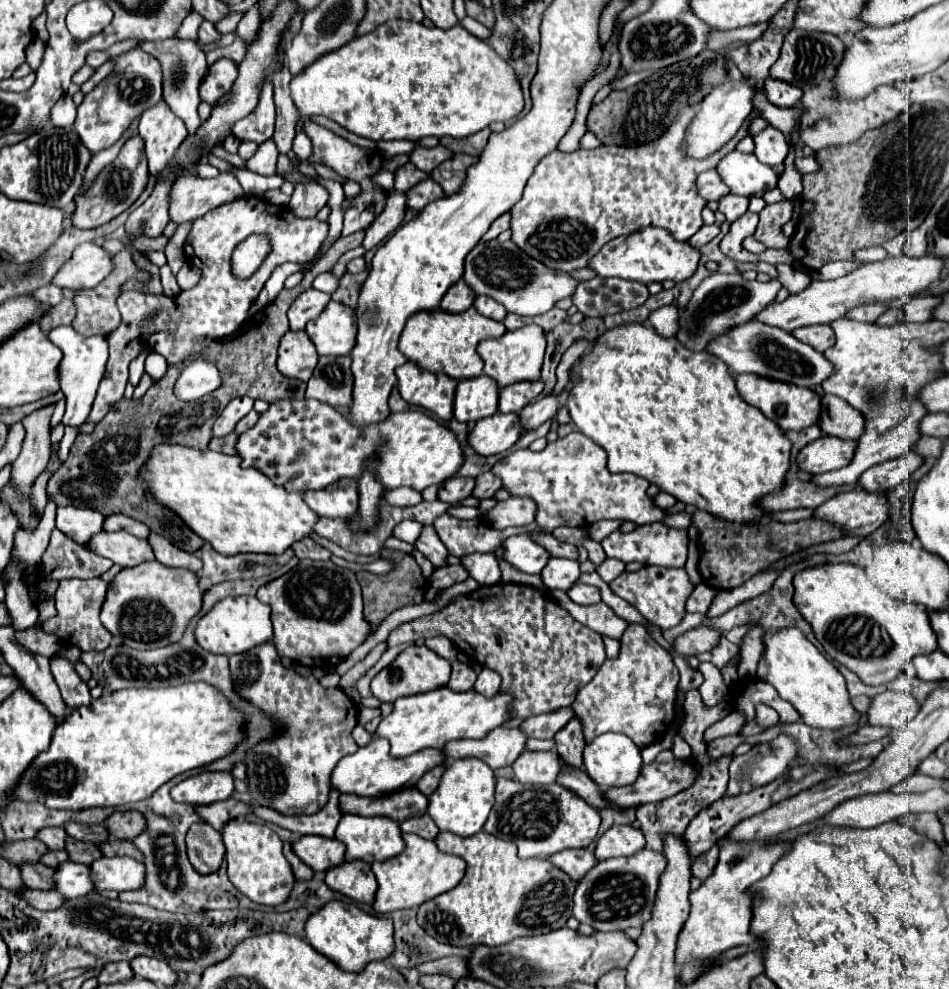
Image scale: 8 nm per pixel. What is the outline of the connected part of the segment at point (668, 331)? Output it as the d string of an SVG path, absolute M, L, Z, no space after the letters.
M657 309L655 313L651 313L649 321L661 337L673 337L677 329L677 317L679 317L677 309Z

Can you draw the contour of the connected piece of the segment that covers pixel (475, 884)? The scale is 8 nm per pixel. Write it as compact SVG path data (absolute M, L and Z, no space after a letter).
M443 831L435 837L435 845L439 851L459 855L467 863L465 877L455 889L425 901L417 909L417 923L439 943L497 947L517 937L535 937L561 929L571 917L571 901L577 885L553 863L545 859L519 859L513 843L485 831L471 837Z

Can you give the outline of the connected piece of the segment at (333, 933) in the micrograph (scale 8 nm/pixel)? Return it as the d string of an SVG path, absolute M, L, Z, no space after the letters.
M343 901L327 903L317 913L313 913L305 925L305 939L313 945L313 949L335 961L341 969L353 973L363 971L371 961L387 959L395 951L393 921L389 917L369 915L357 905Z

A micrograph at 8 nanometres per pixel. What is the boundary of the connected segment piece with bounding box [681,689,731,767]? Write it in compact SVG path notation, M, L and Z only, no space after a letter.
M689 689L689 691L685 693L685 703L683 703L683 707L685 707L685 711L687 711L687 717L685 717L685 721L683 721L681 735L683 735L683 739L691 745L691 749L695 751L697 763L699 763L701 767L705 767L713 760L707 756L708 744L705 743L705 739L703 739L703 731L730 713L731 699L726 696L719 704L714 706L713 709L705 709L703 703L701 703L699 691L697 691L697 689Z

